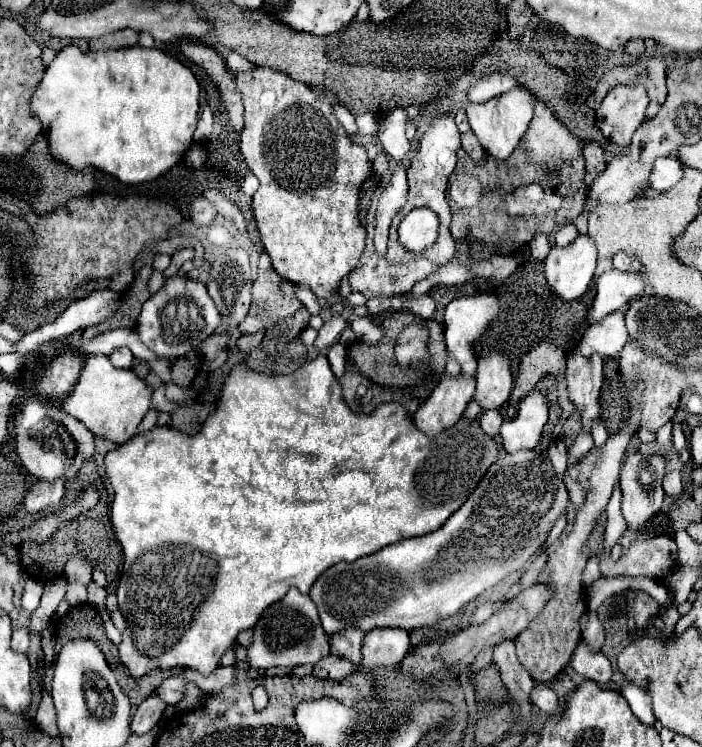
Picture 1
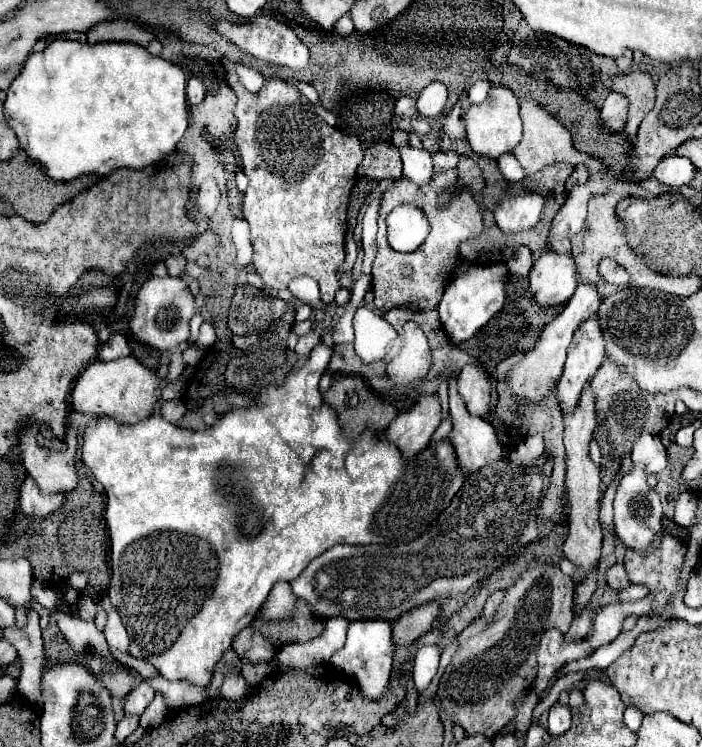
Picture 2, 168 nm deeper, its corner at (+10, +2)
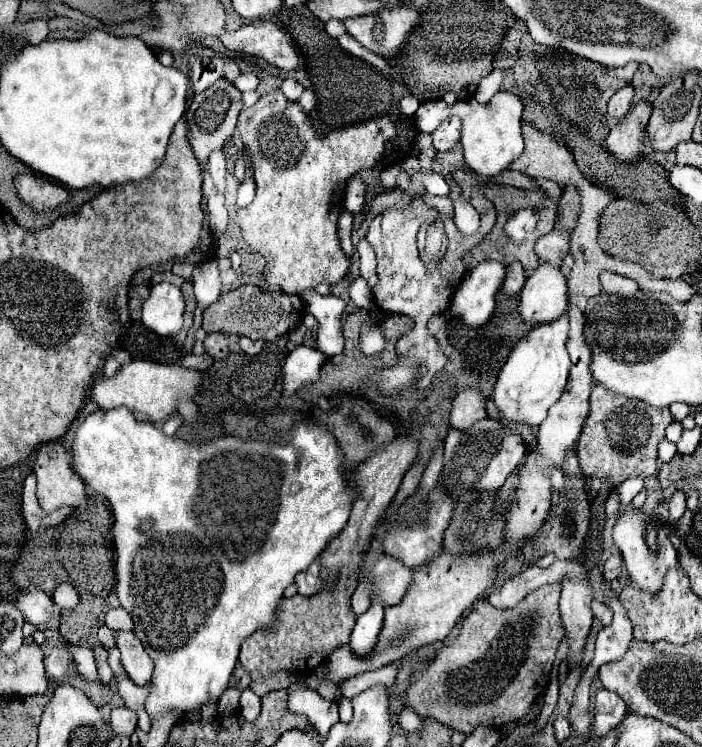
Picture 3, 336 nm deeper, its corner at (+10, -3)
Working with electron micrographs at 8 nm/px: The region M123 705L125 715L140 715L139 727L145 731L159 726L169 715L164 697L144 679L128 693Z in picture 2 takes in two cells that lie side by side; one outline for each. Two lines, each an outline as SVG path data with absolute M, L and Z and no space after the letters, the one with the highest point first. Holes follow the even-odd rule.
M141 679L140 683L125 698L123 713L125 715L142 715L146 707L152 703L157 691L149 681Z
M160 692L155 694L152 703L146 707L144 713L140 715L139 727L145 729L145 731L159 726L164 719L169 715L169 708L166 707L164 697Z

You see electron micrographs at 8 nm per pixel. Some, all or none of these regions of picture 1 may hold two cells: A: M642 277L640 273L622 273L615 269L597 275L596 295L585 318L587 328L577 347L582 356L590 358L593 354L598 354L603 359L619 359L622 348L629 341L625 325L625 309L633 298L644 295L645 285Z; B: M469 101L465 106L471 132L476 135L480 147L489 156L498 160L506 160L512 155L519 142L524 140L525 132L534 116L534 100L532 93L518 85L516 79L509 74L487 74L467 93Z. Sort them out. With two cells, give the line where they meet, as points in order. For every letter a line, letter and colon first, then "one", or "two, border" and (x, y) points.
A: two, border (624, 309), (608, 313), (587, 326)
B: two, border (518, 86), (511, 87), (499, 95), (482, 102), (469, 101)

